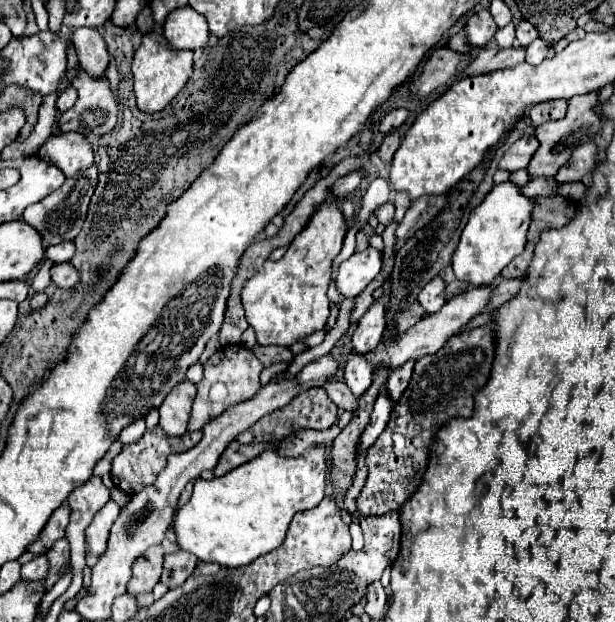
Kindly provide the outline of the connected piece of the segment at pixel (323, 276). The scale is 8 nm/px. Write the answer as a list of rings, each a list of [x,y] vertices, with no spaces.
[[[320,204],[314,216],[310,218],[306,230],[294,238],[286,250],[286,254],[278,262],[264,262],[264,266],[258,270],[256,276],[252,276],[244,288],[242,288],[242,304],[246,310],[248,324],[256,330],[256,340],[262,346],[268,344],[280,344],[280,346],[292,346],[296,342],[302,342],[306,336],[310,336],[316,330],[322,330],[328,314],[330,314],[330,300],[326,296],[330,278],[332,278],[332,260],[342,250],[342,240],[346,236],[346,220],[336,204]]]

